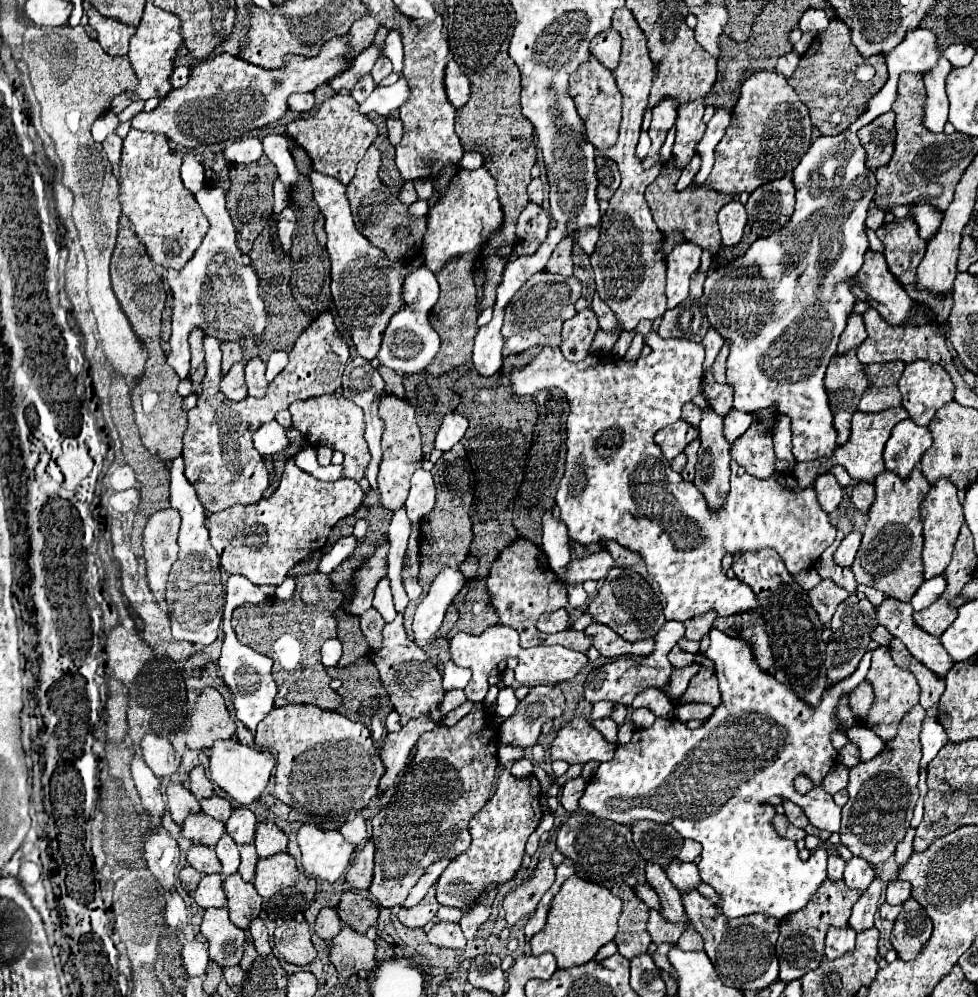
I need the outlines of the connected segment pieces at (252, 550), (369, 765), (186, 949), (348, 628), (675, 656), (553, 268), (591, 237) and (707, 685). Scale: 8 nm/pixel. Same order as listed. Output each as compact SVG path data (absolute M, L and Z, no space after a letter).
M288 457L286 465L284 465L282 481L280 481L278 489L272 493L272 497L260 499L260 503L250 505L250 507L232 507L226 511L210 513L208 529L210 529L210 537L212 537L212 547L218 551L220 563L228 573L240 573L246 579L250 579L252 583L280 585L284 581L284 577L288 575L288 571L296 563L300 563L304 557L308 557L310 553L320 551L324 547L330 529L342 517L356 513L356 509L362 503L362 497L364 497L364 493L354 479L340 479L334 483L318 481L312 475L308 475L306 471L302 471L300 467L296 467L294 457Z
M316 705L274 707L256 729L256 745L276 757L274 797L300 813L344 817L368 807L384 773L370 731L348 717Z
M200 941L186 943L182 947L182 957L184 957L184 965L186 965L188 975L192 975L192 977L206 975L206 969L210 965L210 957L208 957L208 949Z
M338 607L334 617L338 619L338 639L344 645L344 655L338 663L354 663L360 657L364 657L360 623L358 623L360 619L358 619L358 615L346 613L342 607Z
M676 645L676 647L668 653L668 659L670 659L670 663L672 663L676 669L684 669L684 667L688 667L688 665L694 663L696 655L686 653L686 651L682 651L682 649Z
M566 237L564 243L560 243L556 247L556 251L552 253L552 257L546 265L546 271L560 273L560 275L566 275L566 277L572 275L572 239L570 237Z
M584 229L584 231L578 231L578 235L576 235L576 241L580 243L580 247L588 253L588 255L592 255L592 251L594 251L594 247L596 247L596 241L598 241L598 229Z
M702 667L702 671L690 679L688 689L680 697L680 703L696 703L696 701L700 703L704 701L714 707L720 703L720 689L714 670Z

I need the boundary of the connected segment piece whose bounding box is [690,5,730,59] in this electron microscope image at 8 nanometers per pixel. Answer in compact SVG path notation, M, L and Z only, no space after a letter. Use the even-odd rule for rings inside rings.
M704 5L704 7L690 7L690 13L698 17L696 25L696 41L702 45L704 51L708 51L712 57L718 59L720 47L718 37L724 33L724 25L728 23L730 15L724 5Z

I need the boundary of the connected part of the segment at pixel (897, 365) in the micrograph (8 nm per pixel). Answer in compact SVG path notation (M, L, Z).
M892 361L882 365L866 365L868 389L864 391L858 411L862 413L878 413L888 407L900 407L902 395L898 389L898 379L904 373L904 363Z

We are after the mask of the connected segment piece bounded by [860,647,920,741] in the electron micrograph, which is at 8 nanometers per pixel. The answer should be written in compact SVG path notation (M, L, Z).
M878 647L874 651L874 655L872 655L872 667L870 667L866 679L874 687L876 701L872 705L870 715L864 721L860 721L860 723L864 723L866 727L870 727L884 741L890 741L896 735L900 719L904 719L904 715L908 713L908 709L912 709L914 705L918 705L920 689L916 687L916 677L912 673L908 673L908 671L904 671L904 669L900 669L900 667L894 665L892 657L888 655L888 647Z

